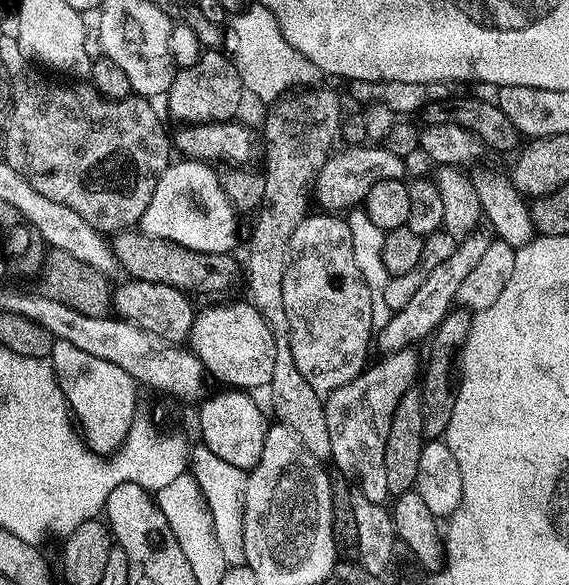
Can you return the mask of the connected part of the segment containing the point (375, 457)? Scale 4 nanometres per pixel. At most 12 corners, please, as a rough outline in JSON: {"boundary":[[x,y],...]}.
{"boundary":[[413,348],[323,400],[331,464],[367,502],[391,496],[383,450],[419,378]]}

